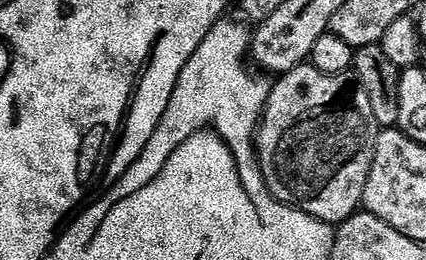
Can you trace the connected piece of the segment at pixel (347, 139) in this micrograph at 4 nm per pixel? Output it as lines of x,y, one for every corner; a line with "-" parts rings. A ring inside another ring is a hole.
305,62
299,68
283,73
273,83
264,108
264,119
256,134
256,155
264,181
273,196
283,197
287,203
322,222
339,226
356,215
363,205
366,178
374,162
374,146
381,130
370,106
370,94
366,94
355,78
348,74
322,74
322,70

